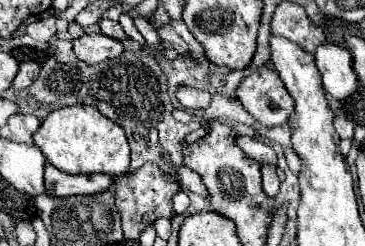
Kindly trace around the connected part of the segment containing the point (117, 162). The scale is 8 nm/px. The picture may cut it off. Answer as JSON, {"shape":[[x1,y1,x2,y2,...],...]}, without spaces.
{"shape":[[62,106,50,112,38,128,34,142,50,164,68,174,102,172,108,176,120,176,128,172,130,146,124,130,92,106]]}

